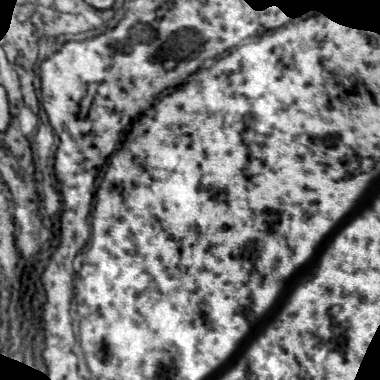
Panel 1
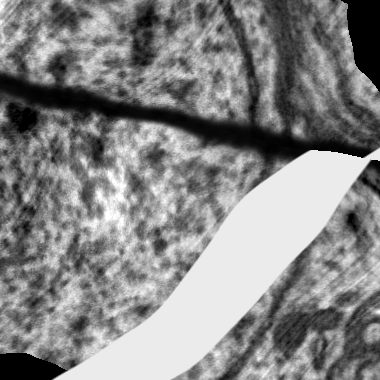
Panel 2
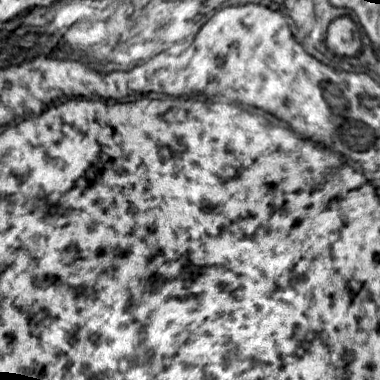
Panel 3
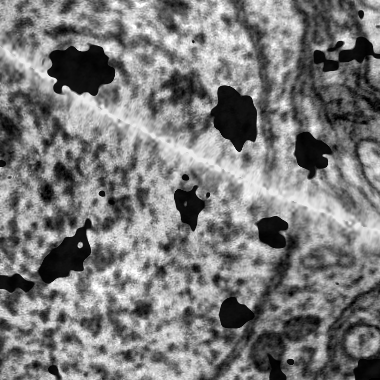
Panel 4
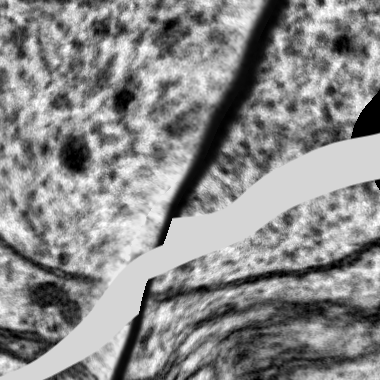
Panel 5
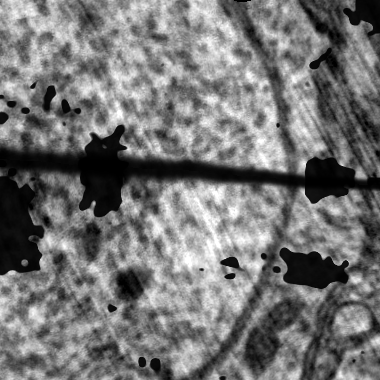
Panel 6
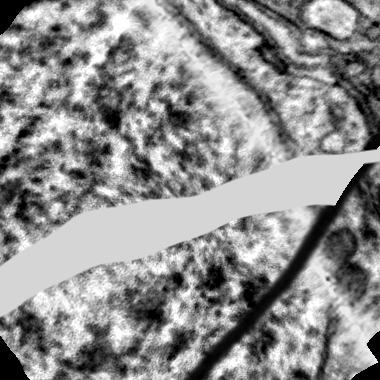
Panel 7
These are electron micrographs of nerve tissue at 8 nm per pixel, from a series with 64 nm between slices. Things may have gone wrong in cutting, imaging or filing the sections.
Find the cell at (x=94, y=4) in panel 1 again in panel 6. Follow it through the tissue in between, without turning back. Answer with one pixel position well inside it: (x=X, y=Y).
(x=352, y=320)

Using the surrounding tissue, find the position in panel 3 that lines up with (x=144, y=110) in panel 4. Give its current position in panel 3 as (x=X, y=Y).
(x=115, y=212)

